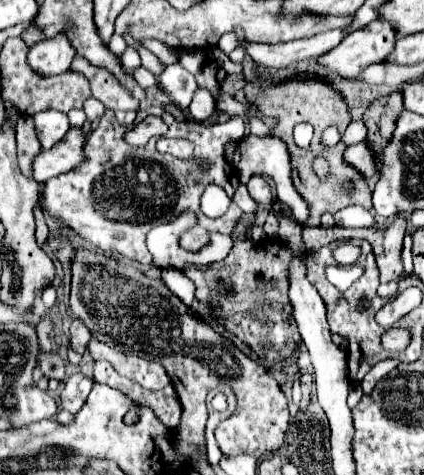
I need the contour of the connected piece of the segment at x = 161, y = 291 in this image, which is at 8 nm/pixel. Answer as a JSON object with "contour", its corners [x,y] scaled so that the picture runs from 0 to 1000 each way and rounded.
{"contour":[[[182,528],[172,541],[167,651],[172,663],[210,688],[224,714],[285,743],[375,760],[389,773],[432,853],[432,886],[417,899],[422,958],[460,958],[469,937],[483,933],[483,836],[517,806],[545,811],[568,848],[568,874],[550,874],[507,905],[526,958],[559,962],[578,954],[611,966],[667,941],[672,912],[682,907],[682,861],[658,819],[663,848],[653,865],[653,802],[606,760],[592,760],[550,722],[521,709],[493,680],[450,663],[384,592],[356,592],[333,571],[243,533]]]}

